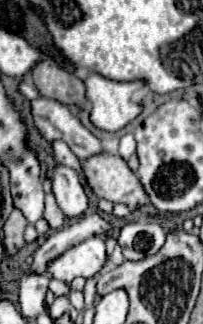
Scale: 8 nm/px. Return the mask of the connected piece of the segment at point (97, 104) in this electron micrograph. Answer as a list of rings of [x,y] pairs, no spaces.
[[[90,73],[84,81],[86,99],[90,101],[90,121],[102,131],[120,131],[142,113],[142,103],[132,101],[132,93],[144,89],[144,81],[114,85],[114,81]]]

